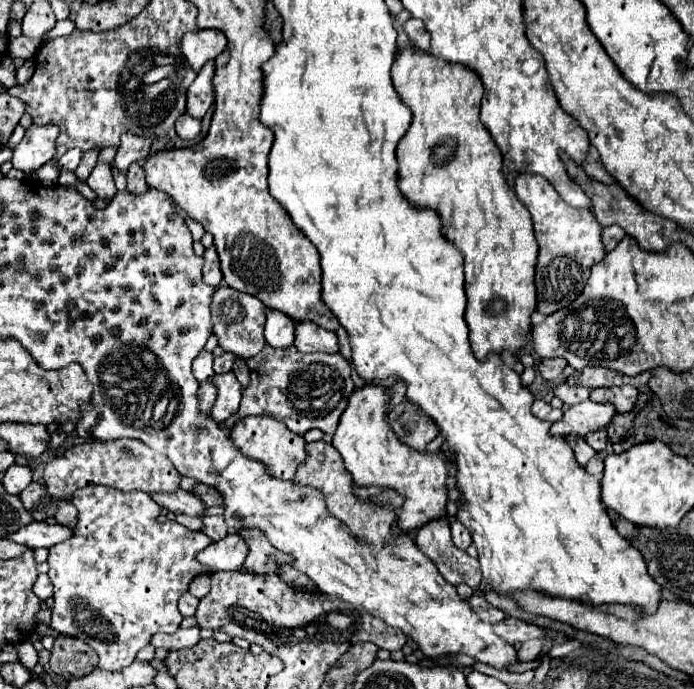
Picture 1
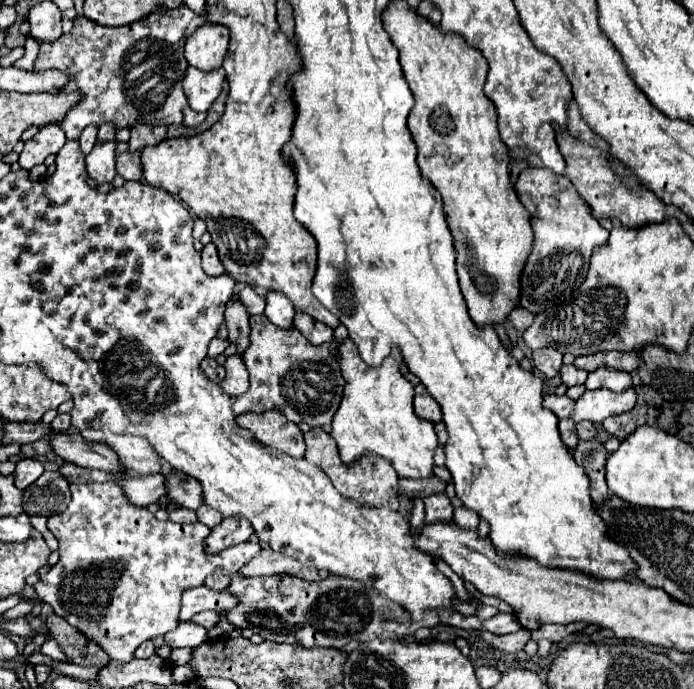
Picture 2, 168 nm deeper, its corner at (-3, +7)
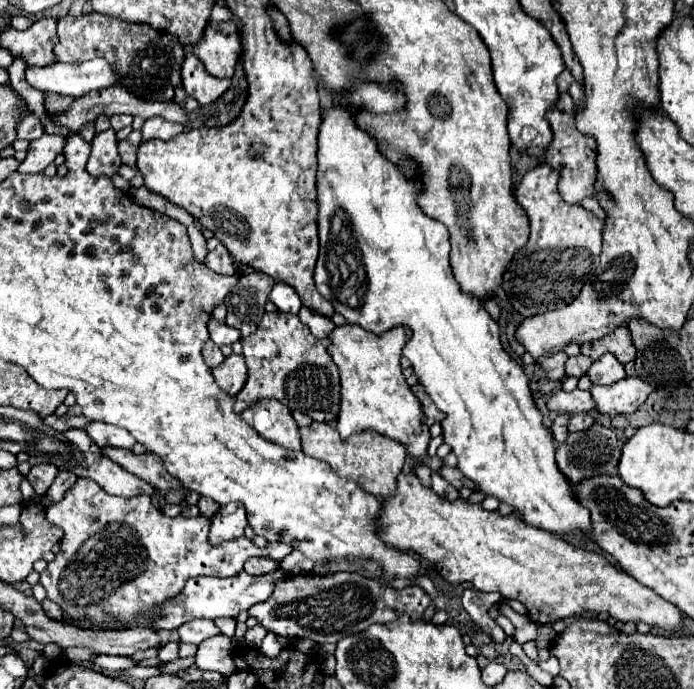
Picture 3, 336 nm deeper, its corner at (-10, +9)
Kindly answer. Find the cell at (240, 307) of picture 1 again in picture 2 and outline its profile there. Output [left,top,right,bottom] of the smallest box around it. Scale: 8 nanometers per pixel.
[240,286,266,314]

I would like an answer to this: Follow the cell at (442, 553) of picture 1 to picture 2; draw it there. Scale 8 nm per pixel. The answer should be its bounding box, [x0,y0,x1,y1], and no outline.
[424,494,452,524]

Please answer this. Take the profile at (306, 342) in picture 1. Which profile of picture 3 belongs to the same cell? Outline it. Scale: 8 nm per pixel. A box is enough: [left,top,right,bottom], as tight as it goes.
[299,306,335,340]

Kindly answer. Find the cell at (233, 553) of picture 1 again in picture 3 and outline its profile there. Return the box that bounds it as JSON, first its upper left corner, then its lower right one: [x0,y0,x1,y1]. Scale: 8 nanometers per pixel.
[209,502,247,546]

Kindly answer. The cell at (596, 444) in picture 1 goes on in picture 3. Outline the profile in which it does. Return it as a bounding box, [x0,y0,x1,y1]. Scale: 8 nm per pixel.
[569,414,593,432]

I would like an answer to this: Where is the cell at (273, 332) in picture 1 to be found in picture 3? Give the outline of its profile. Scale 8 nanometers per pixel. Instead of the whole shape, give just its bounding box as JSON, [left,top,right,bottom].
[269,282,303,314]

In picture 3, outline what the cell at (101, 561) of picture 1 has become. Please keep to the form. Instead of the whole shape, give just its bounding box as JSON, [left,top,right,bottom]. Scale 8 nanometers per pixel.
[41,478,291,630]

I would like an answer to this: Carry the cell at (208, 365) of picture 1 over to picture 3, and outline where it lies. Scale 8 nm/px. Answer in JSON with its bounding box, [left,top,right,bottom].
[209,318,241,346]

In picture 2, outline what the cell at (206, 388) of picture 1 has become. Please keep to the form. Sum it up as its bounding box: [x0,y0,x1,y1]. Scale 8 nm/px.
[200,358,224,382]

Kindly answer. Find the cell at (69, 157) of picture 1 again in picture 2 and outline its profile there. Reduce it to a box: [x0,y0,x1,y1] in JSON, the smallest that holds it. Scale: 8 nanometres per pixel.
[78,126,98,154]

